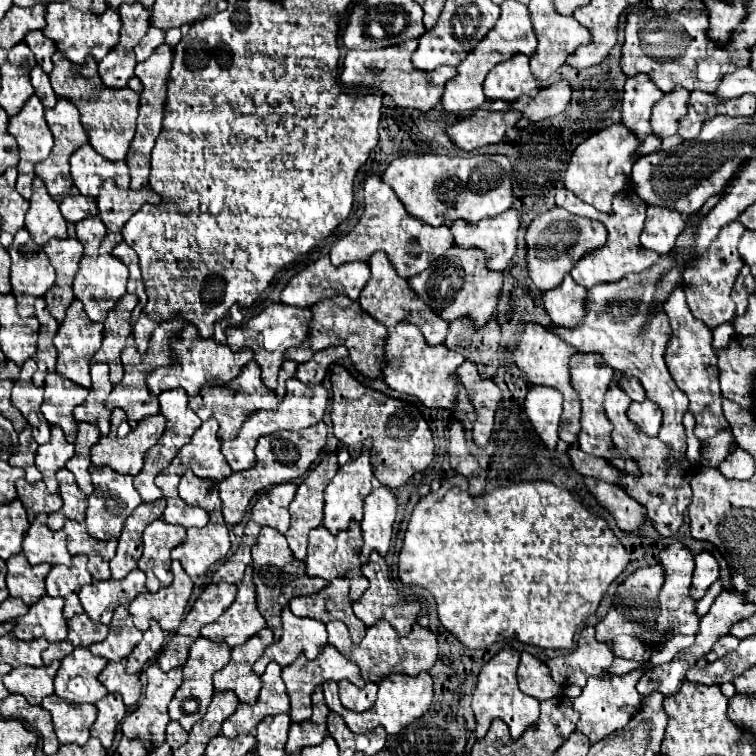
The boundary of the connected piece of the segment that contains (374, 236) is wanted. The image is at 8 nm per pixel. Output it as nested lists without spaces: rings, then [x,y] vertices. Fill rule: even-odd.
[[[370,176],[364,184],[364,214],[356,228],[332,246],[330,262],[334,266],[346,262],[368,262],[374,252],[386,252],[396,274],[408,280],[410,276],[426,270],[432,260],[444,256],[452,244],[450,228],[424,226],[424,222],[408,216],[402,202],[396,198],[396,194],[392,194],[392,188],[384,184],[380,176]]]

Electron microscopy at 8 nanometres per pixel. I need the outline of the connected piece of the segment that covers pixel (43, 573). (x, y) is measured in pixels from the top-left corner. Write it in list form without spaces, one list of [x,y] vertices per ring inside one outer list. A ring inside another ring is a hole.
[[[16,554],[16,558],[10,558],[6,564],[8,564],[6,582],[8,582],[10,596],[22,598],[28,606],[32,606],[46,594],[44,580],[52,568],[50,564],[32,566],[24,558],[24,554]]]

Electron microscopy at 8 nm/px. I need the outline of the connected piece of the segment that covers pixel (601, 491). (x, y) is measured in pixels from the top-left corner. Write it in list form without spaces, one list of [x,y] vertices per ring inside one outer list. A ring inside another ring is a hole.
[[[584,478],[584,484],[600,502],[600,506],[614,516],[620,530],[634,532],[640,530],[640,526],[646,522],[644,508],[634,498],[624,494],[624,490],[618,488],[616,484],[596,480],[596,478]]]

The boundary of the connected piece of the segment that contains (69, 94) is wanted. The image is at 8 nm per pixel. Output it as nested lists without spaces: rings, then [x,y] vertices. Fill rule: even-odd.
[[[56,52],[52,56],[52,72],[50,72],[50,84],[52,90],[56,92],[58,98],[66,98],[70,100],[78,112],[80,112],[80,122],[88,134],[88,142],[90,146],[106,160],[116,162],[116,160],[124,160],[126,152],[130,148],[130,142],[134,138],[134,130],[136,130],[136,116],[138,116],[138,94],[130,88],[122,88],[122,90],[112,90],[106,88],[98,76],[98,68],[96,62],[88,62],[88,66],[72,66],[72,62],[68,62],[64,58],[64,54]],[[56,68],[62,68],[62,74],[56,72]]]

